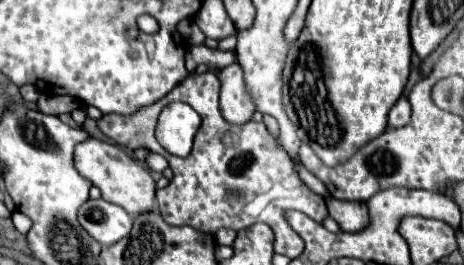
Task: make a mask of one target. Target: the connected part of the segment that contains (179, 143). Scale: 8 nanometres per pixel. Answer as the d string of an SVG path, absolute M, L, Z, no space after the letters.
M175 102L163 108L155 134L167 152L187 156L197 128L199 128L199 116L187 104Z

